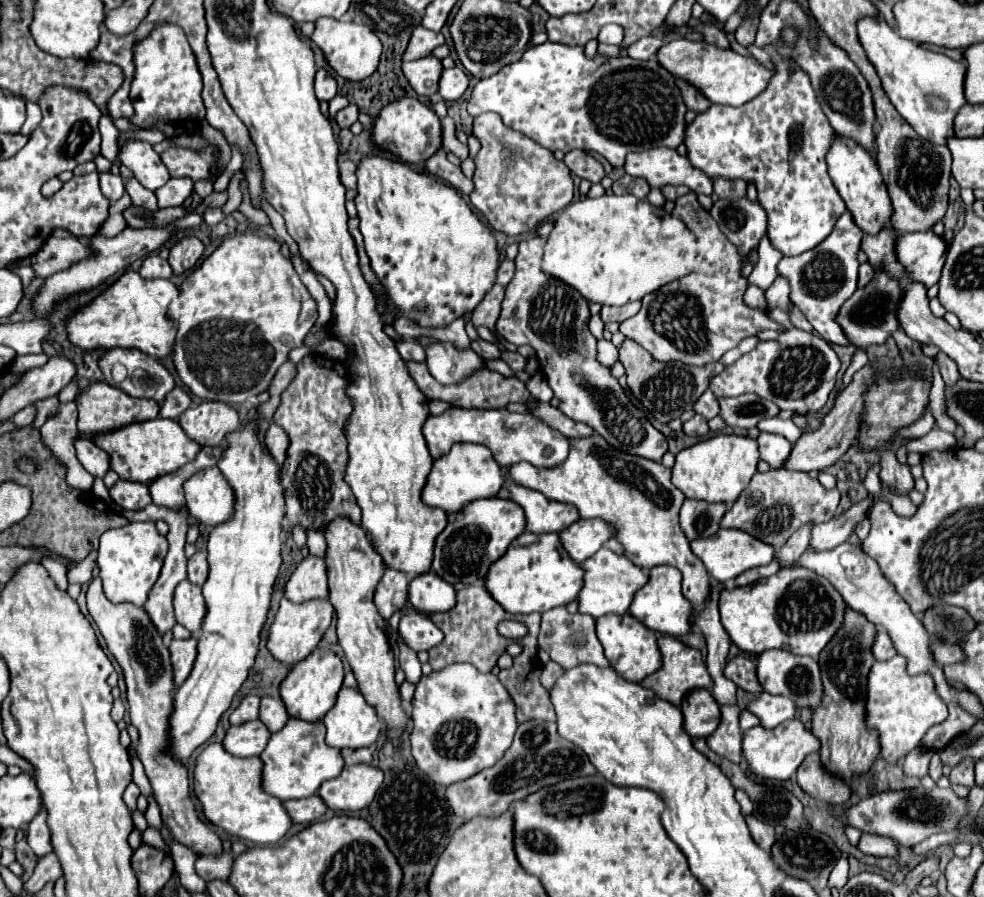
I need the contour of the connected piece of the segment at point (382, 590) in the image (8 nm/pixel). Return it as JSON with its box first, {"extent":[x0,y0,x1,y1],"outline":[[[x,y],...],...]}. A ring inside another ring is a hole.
{"extent":[374,570,408,620],"outline":[[[386,570],[376,586],[374,602],[384,620],[406,604],[408,598],[408,576],[398,570]]]}

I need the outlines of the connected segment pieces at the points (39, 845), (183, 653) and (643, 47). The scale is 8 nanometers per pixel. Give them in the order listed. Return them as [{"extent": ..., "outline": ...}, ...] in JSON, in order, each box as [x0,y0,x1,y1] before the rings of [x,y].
[{"extent":[28,806,52,856],"outline":[[[44,806],[40,808],[40,814],[36,814],[36,818],[30,822],[30,830],[28,830],[28,844],[34,850],[36,856],[44,856],[52,850],[50,844],[50,830],[46,824],[46,810]]]},{"extent":[170,636,198,686],"outline":[[[192,636],[188,640],[172,640],[172,644],[170,644],[176,686],[180,686],[188,678],[188,674],[194,666],[194,660],[196,660],[196,654],[198,654],[196,644],[198,644],[196,636]]]},{"extent":[626,36,662,60],"outline":[[[646,36],[646,38],[640,38],[638,42],[634,42],[626,52],[628,56],[636,58],[636,60],[648,60],[656,54],[656,50],[662,46],[662,38],[658,36]]]}]

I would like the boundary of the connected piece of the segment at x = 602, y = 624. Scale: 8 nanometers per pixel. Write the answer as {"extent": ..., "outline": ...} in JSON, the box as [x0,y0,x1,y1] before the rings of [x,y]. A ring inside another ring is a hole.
{"extent":[596,614,660,682],"outline":[[[630,614],[624,616],[604,616],[596,620],[596,634],[604,646],[604,654],[610,666],[630,682],[642,682],[646,676],[654,674],[660,668],[660,650],[656,644],[656,634],[648,630],[640,620]]]}

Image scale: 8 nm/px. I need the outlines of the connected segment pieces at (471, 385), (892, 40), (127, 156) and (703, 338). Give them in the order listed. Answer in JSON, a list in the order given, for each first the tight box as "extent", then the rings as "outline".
[{"extent":[406,362,534,408],"outline":[[[406,362],[408,370],[412,372],[412,378],[416,382],[416,386],[422,390],[422,394],[428,398],[428,400],[444,400],[444,402],[452,402],[452,404],[458,404],[462,408],[504,408],[508,402],[528,402],[528,400],[534,400],[530,396],[530,392],[526,390],[524,382],[520,382],[518,378],[510,376],[502,376],[498,372],[492,372],[488,368],[480,368],[476,370],[470,378],[464,378],[462,382],[458,384],[450,384],[450,386],[444,386],[440,382],[436,382],[436,378],[432,378],[432,374],[428,372],[428,366],[426,362]]]},{"extent":[856,16,966,144],"outline":[[[864,16],[856,22],[860,44],[866,50],[868,60],[876,68],[882,88],[888,94],[894,108],[912,124],[920,138],[946,144],[946,138],[954,136],[952,124],[958,110],[966,104],[964,98],[964,74],[966,64],[956,62],[944,54],[932,52],[916,44],[914,40],[900,38],[882,16]]]},{"extent":[118,140,170,190],"outline":[[[126,140],[118,146],[118,162],[124,164],[148,190],[158,190],[170,180],[166,166],[148,142]]]},{"extent":[620,192,780,366],"outline":[[[694,192],[676,198],[672,216],[680,218],[694,234],[698,246],[702,246],[696,256],[700,264],[682,280],[668,282],[668,286],[646,294],[640,312],[624,320],[620,332],[644,346],[656,360],[678,360],[692,366],[706,366],[718,362],[728,350],[736,348],[740,340],[766,328],[778,330],[780,326],[766,314],[766,310],[744,304],[742,298],[748,280],[740,274],[740,266],[744,264],[740,262],[740,252],[728,242],[728,238],[724,238],[724,232],[718,230],[716,220],[700,206]]]}]

